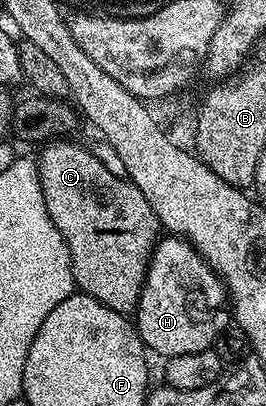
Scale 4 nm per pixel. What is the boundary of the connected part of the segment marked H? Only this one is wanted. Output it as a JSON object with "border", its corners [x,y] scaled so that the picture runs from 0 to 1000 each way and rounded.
{"border":[[[602,584],[568,623],[553,677],[538,692],[538,717],[500,776],[508,810],[519,813],[541,855],[571,874],[613,872],[617,884],[695,877],[726,867],[789,862],[823,835],[823,823],[861,800],[861,727],[835,685],[808,672],[748,623],[692,586]]]}

